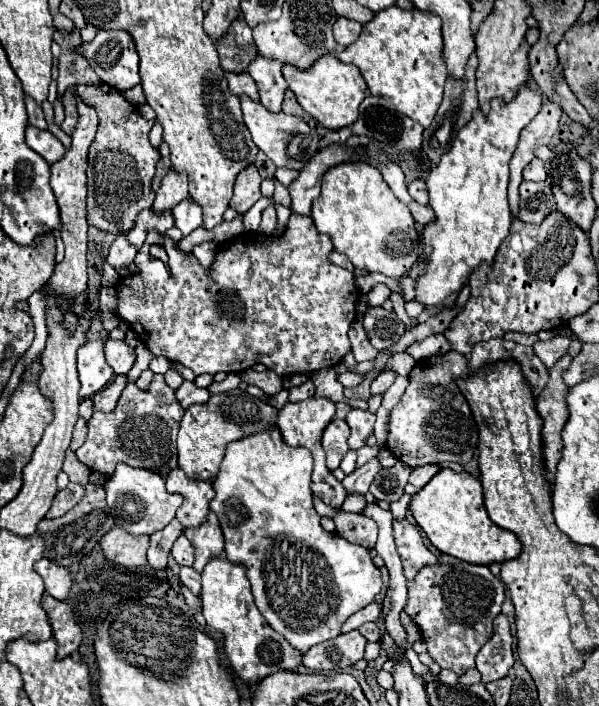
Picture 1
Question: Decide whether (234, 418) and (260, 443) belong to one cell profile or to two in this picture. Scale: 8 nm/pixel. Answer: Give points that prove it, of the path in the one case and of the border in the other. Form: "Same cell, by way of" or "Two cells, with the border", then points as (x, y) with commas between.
Two cells, with the border (212, 481), (219, 475), (227, 446), (231, 442), (244, 440), (249, 436), (254, 436), (259, 432), (269, 431), (276, 427)

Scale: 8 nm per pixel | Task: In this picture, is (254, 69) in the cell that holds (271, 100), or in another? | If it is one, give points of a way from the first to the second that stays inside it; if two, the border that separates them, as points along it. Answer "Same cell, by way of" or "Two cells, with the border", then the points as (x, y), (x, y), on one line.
Same cell, by way of (263, 94), (265, 86)

